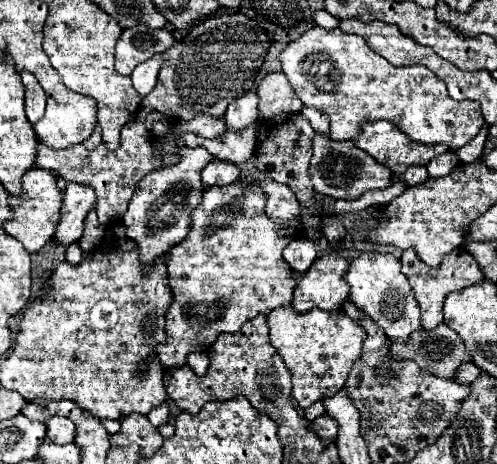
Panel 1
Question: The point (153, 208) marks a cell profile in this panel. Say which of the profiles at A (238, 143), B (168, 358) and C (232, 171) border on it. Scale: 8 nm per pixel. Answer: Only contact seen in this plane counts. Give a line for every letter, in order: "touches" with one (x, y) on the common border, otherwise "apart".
A: touches (198, 146)
B: touches (190, 223)
C: touches (201, 172)

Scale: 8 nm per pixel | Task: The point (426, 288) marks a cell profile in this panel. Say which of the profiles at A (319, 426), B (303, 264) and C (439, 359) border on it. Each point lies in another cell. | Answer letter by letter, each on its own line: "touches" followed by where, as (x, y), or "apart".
A: apart
B: apart
C: touches (433, 328)

